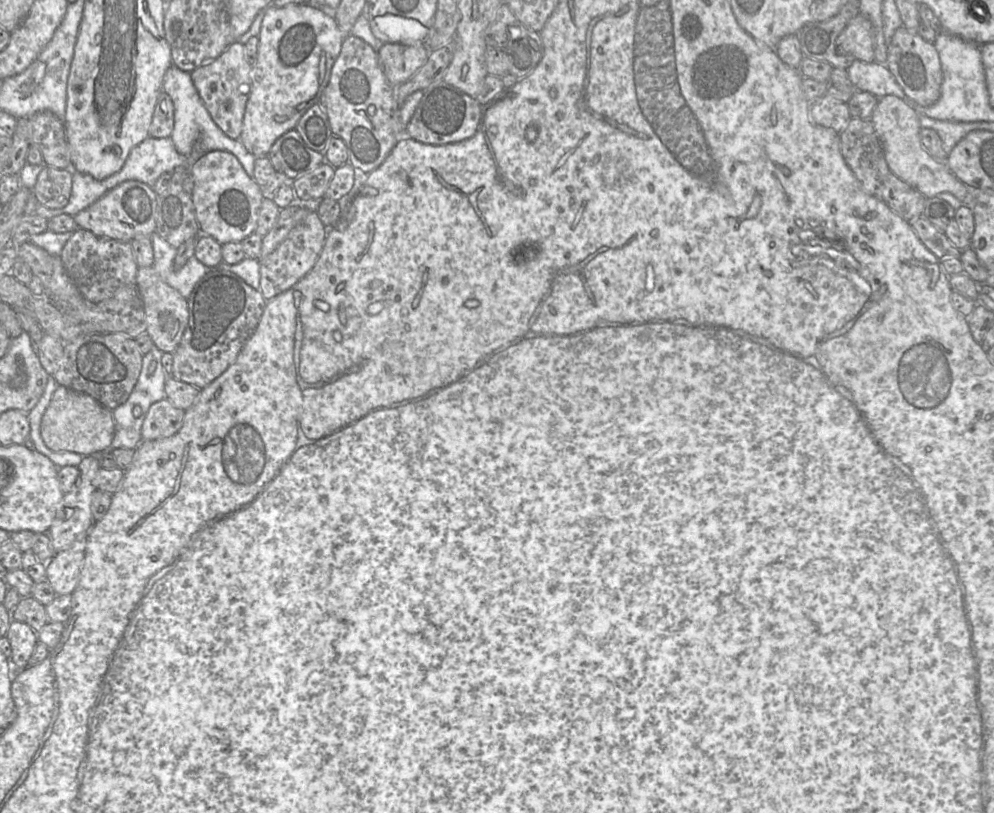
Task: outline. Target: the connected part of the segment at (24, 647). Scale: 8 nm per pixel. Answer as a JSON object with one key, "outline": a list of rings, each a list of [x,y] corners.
{"outline":[[[12,620],[6,634],[9,639],[12,655],[10,658],[14,670],[28,666],[28,661],[38,643],[37,633],[26,623]]]}

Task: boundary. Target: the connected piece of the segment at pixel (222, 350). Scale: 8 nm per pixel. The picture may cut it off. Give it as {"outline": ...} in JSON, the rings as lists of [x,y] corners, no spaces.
{"outline":[[[212,269],[195,285],[187,298],[189,320],[174,350],[172,377],[204,389],[218,378],[236,359],[255,331],[267,301],[260,290],[249,286],[235,273]]]}

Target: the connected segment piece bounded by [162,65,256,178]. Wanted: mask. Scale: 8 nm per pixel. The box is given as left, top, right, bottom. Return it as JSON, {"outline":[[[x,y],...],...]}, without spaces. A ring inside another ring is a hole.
{"outline":[[[172,65],[164,74],[162,90],[170,96],[174,105],[174,129],[171,139],[178,153],[189,156],[193,146],[194,151],[203,153],[213,150],[228,151],[238,158],[245,172],[253,178],[256,156],[248,152],[239,139],[231,139],[217,126],[201,100],[189,72]]]}

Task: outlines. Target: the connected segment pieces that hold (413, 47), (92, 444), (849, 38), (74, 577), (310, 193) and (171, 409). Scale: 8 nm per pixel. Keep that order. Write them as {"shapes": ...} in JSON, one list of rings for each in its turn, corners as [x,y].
{"shapes":[[[[385,43],[377,51],[383,73],[394,88],[411,78],[427,62],[428,54],[425,43]]],[[[59,384],[42,417],[40,434],[46,447],[52,451],[90,456],[110,446],[115,434],[115,422],[112,411],[94,398]]],[[[861,13],[855,16],[837,37],[836,48],[841,55],[851,55],[865,63],[874,62],[874,29],[871,21]]],[[[87,535],[65,550],[57,552],[46,563],[46,579],[57,595],[72,594],[83,567]]],[[[323,162],[312,172],[296,178],[293,189],[296,197],[302,200],[321,200],[335,173],[335,168]]],[[[164,398],[152,404],[141,427],[142,440],[157,440],[176,434],[182,427],[185,411]]]]}

